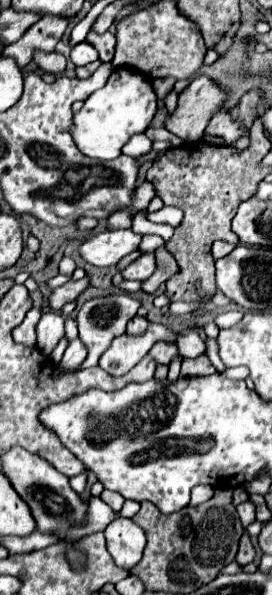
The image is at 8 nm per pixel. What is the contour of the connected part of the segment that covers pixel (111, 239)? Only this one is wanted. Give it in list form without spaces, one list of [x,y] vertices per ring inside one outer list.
[[[106,229],[106,231],[100,231],[92,237],[88,237],[80,247],[78,247],[78,253],[80,257],[94,265],[94,267],[112,267],[116,265],[122,257],[126,257],[128,253],[136,251],[138,249],[138,243],[140,243],[142,235],[136,235],[132,229]]]

